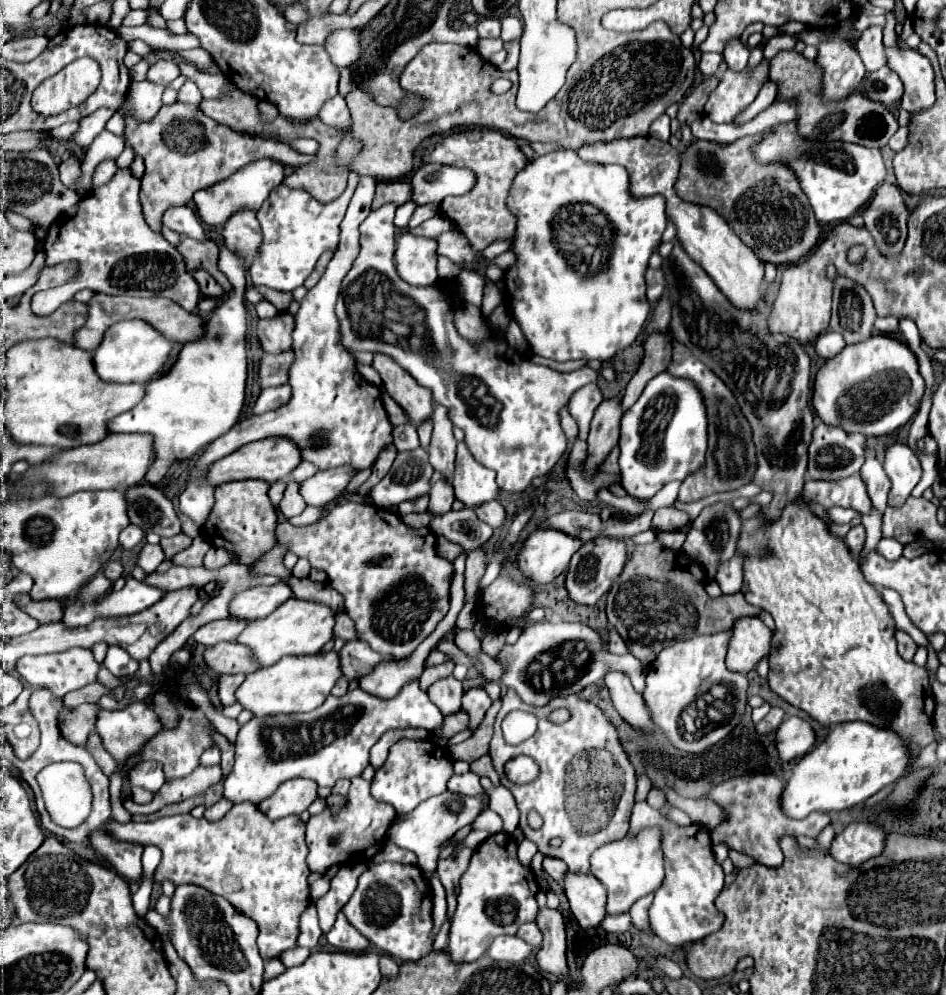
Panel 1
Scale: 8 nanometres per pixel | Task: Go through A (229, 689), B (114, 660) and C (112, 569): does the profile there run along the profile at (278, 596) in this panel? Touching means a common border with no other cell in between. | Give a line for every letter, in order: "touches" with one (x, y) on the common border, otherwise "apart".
A: apart
B: apart
C: apart

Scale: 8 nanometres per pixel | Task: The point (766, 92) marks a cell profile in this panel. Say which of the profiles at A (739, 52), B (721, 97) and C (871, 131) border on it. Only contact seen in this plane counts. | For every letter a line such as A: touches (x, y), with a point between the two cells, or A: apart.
A: apart
B: touches (750, 102)
C: touches (776, 87)

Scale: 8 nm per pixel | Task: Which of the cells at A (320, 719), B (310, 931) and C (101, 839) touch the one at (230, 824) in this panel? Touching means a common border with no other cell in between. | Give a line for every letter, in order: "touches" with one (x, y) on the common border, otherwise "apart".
A: touches (246, 802)
B: touches (299, 923)
C: touches (122, 839)

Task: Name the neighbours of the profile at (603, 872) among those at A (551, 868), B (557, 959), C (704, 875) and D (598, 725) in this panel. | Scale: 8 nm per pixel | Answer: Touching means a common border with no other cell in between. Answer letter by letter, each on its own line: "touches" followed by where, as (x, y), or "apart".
A: apart
B: apart
C: touches (661, 848)
D: touches (598, 847)

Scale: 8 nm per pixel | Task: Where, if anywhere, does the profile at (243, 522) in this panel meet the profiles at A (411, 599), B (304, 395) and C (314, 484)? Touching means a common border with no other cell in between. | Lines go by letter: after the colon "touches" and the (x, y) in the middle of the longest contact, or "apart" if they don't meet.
A: touches (275, 530)
B: touches (210, 508)
C: apart

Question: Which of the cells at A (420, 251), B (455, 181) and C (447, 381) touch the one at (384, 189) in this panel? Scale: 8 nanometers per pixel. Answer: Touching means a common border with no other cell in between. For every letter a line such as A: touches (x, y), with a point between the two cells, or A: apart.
A: apart
B: touches (411, 188)
C: touches (384, 204)

